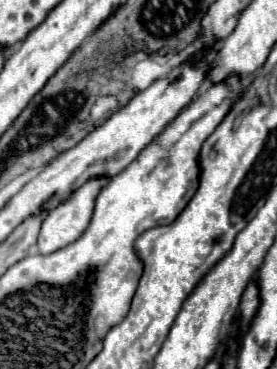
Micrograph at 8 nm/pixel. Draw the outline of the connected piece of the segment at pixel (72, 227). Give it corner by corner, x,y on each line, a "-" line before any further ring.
104,177
88,179
88,183
84,183
50,211
38,237
38,253
54,253
74,243
86,231
94,213
94,201
108,181
110,179

